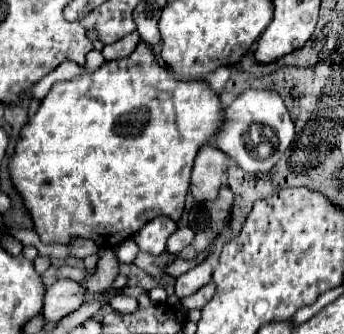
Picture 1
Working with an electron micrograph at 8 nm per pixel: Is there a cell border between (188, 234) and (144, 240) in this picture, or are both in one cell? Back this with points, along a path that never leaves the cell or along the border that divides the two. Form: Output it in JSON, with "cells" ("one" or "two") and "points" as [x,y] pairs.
{"cells":"two","points":[[166,251],[167,241],[169,240],[169,237],[172,236],[180,228]]}

